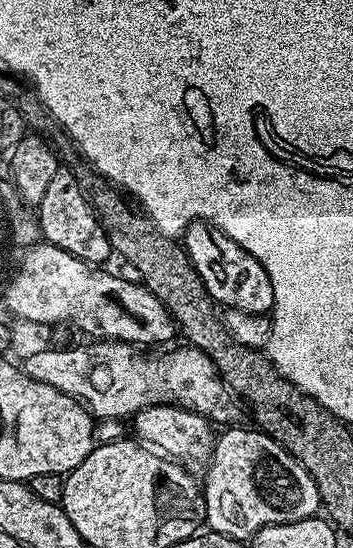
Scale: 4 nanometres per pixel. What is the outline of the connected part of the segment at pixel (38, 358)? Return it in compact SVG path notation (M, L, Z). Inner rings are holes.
M98 339L96 342L85 343L89 344L81 344L78 348L41 348L23 361L25 372L35 378L35 382L47 382L47 386L55 386L55 390L67 394L73 400L80 400L97 420L129 418L152 404L176 404L178 408L192 408L218 425L230 423L231 393L217 373L217 367L211 358L207 358L207 354L203 354L203 350L180 346L174 352L165 352L162 356L144 356L141 353L144 351L135 350L134 345L125 344L121 340Z

